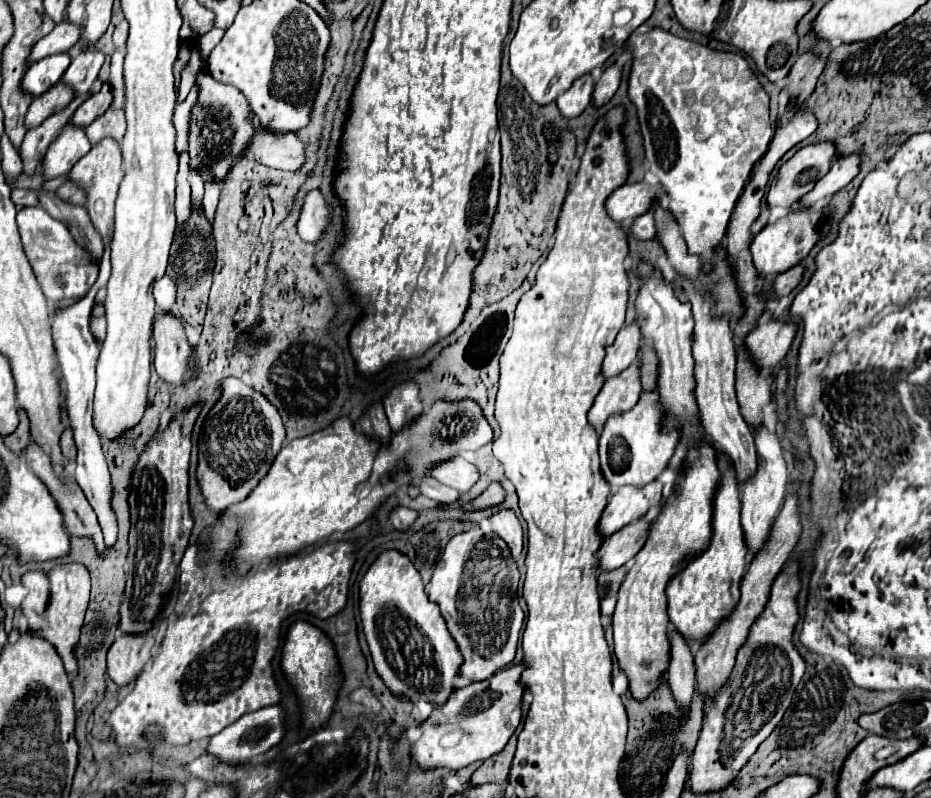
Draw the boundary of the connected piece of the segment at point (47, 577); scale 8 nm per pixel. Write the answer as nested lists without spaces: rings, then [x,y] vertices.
[[[79,562],[61,564],[47,574],[27,572],[21,576],[21,584],[27,588],[27,596],[23,600],[23,612],[27,616],[29,628],[41,634],[45,640],[49,640],[63,658],[65,670],[69,674],[75,674],[77,662],[73,656],[73,646],[79,640],[79,630],[89,602],[89,570]]]

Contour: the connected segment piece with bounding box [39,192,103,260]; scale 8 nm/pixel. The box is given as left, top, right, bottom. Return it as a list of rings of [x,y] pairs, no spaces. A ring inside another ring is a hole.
[[[41,192],[39,194],[41,206],[57,220],[61,220],[67,230],[73,234],[73,238],[77,240],[79,246],[83,246],[83,250],[89,250],[91,258],[101,260],[103,256],[103,242],[99,232],[93,228],[89,214],[83,206],[71,206],[63,200],[59,200],[53,192]]]

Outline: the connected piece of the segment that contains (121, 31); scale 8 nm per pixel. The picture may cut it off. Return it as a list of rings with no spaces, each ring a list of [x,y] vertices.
[[[121,22],[121,24],[115,28],[115,32],[113,32],[113,44],[115,44],[117,50],[123,50],[123,48],[125,48],[127,30],[129,30],[129,26],[127,26],[125,22]]]

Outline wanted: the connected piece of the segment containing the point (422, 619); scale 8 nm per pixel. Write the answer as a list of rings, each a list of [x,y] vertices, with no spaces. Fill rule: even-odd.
[[[385,550],[365,572],[359,584],[359,612],[375,668],[387,688],[397,696],[421,696],[431,704],[443,704],[461,666],[461,652],[451,638],[439,606],[423,590],[419,570],[399,550]]]

